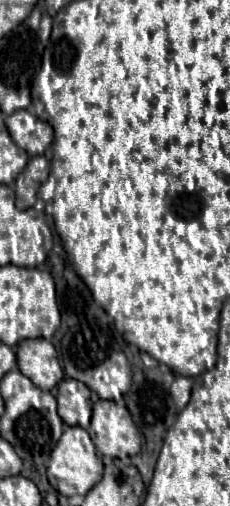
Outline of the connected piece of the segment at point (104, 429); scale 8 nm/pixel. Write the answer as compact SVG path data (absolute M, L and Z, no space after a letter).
M97 400L93 404L89 432L101 456L123 458L135 456L141 450L141 434L133 424L129 410L113 400Z

